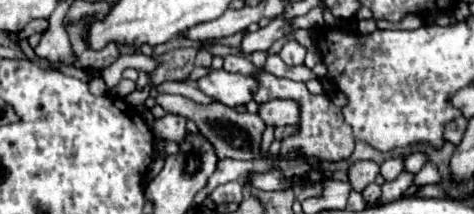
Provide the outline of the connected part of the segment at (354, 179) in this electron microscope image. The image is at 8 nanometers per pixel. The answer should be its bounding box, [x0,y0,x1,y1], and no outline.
[349,160,379,190]

